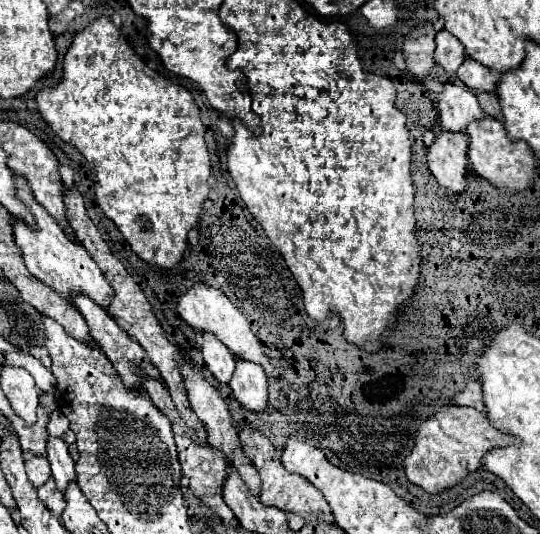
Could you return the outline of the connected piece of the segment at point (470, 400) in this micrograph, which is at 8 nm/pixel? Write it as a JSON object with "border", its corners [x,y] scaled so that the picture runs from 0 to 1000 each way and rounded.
{"border":[[[869,712],[861,719],[861,727],[850,738],[843,738],[839,753],[850,757],[850,760],[872,760],[872,764],[883,764],[883,768],[894,772],[898,760],[894,760],[894,749],[891,749],[891,719]]]}

